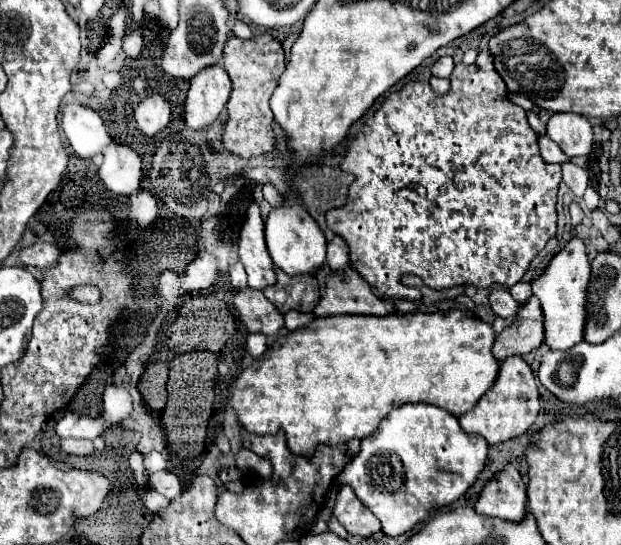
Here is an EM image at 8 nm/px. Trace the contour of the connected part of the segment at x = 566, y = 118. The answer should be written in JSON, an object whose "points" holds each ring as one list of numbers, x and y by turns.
{"points":[[554,113,548,121,546,133,568,157,588,155,592,151,594,135,586,117,574,113]]}

